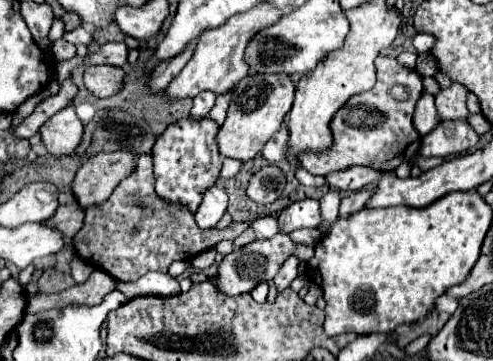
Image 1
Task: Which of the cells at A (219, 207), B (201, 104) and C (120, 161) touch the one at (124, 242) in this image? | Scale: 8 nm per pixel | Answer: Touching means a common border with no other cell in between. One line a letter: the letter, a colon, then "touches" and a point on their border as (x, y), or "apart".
A: touches (198, 224)
B: apart
C: touches (114, 187)

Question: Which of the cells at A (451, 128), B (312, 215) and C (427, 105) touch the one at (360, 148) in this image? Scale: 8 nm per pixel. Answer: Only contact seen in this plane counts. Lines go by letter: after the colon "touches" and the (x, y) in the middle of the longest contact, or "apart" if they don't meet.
A: touches (419, 146)
B: apart
C: touches (412, 115)

